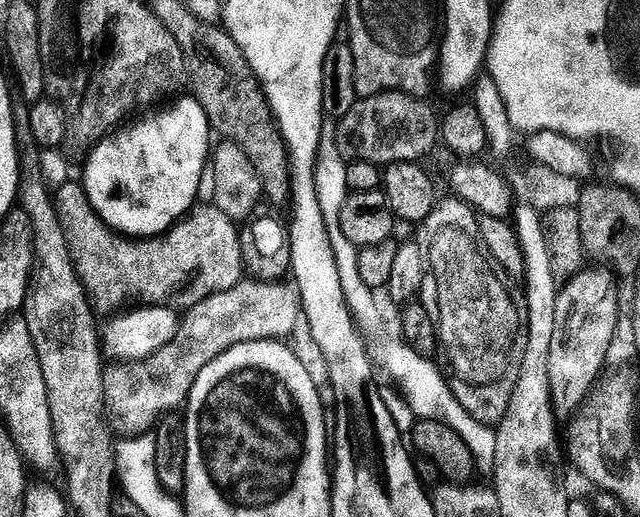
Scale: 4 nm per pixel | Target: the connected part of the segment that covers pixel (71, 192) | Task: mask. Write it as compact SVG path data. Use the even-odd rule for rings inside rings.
M68 182L56 187L53 199L67 243L67 252L71 255L71 260L77 260L75 273L79 278L85 278L83 291L93 292L93 297L97 296L97 302L103 300L111 306L115 304L115 296L119 296L119 302L132 302L131 296L125 298L127 292L161 296L167 292L167 288L181 282L185 276L189 280L189 272L195 268L201 268L202 300L209 298L214 292L229 290L244 279L241 232L235 229L238 228L236 221L228 218L217 207L196 206L163 235L132 238L110 228L99 217L82 183Z

